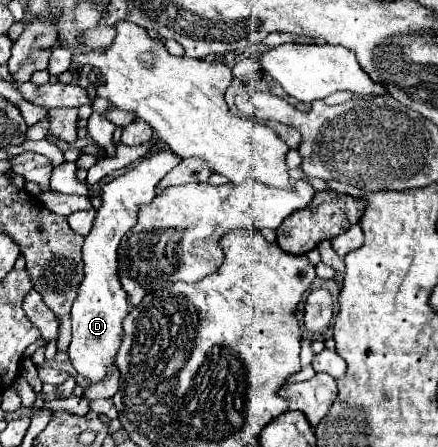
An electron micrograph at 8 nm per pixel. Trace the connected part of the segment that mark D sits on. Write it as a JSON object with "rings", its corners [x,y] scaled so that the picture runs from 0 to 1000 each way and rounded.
{"rings":[[[388,336],[352,340],[347,349],[320,358],[288,389],[233,416],[233,461],[215,488],[210,519],[187,550],[192,626],[178,640],[178,662],[164,680],[164,765],[155,779],[174,832],[192,846],[205,846],[210,859],[228,855],[242,841],[242,823],[260,814],[260,796],[269,787],[279,752],[279,720],[297,698],[288,653],[269,626],[269,546],[279,528],[311,501],[320,456],[342,456],[352,447],[361,407],[397,371],[406,371],[411,358],[416,353],[406,353]]]}

